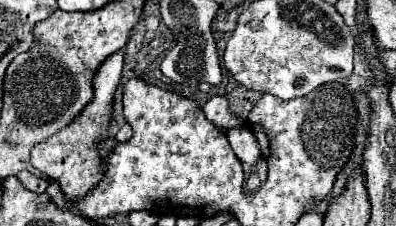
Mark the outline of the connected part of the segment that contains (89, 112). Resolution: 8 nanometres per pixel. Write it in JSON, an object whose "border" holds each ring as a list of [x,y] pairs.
{"border":[[[118,50],[114,56],[110,56],[100,70],[94,76],[94,98],[92,102],[82,110],[82,116],[76,118],[66,130],[60,130],[46,142],[40,142],[32,150],[32,166],[50,178],[56,178],[66,194],[66,198],[72,202],[76,198],[82,198],[90,188],[98,184],[102,178],[100,168],[100,156],[96,150],[96,142],[102,138],[102,134],[108,130],[108,122],[112,116],[112,94],[120,82],[124,64],[124,50]]]}

